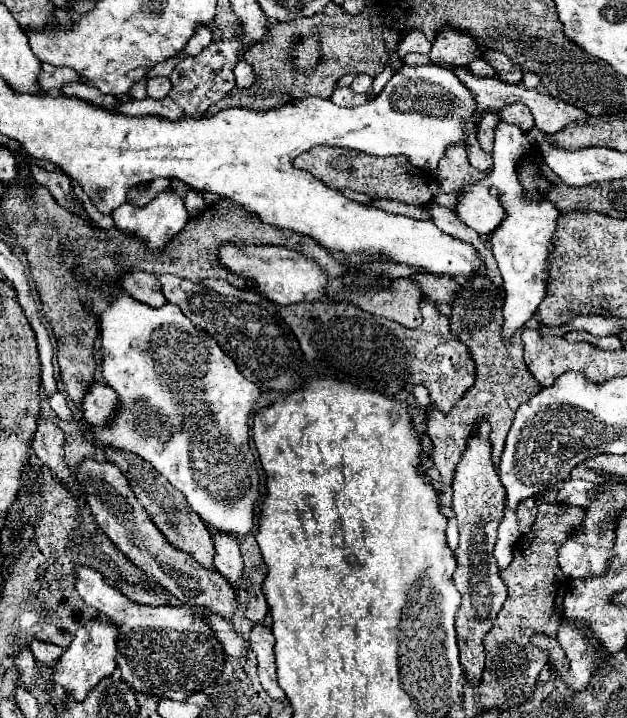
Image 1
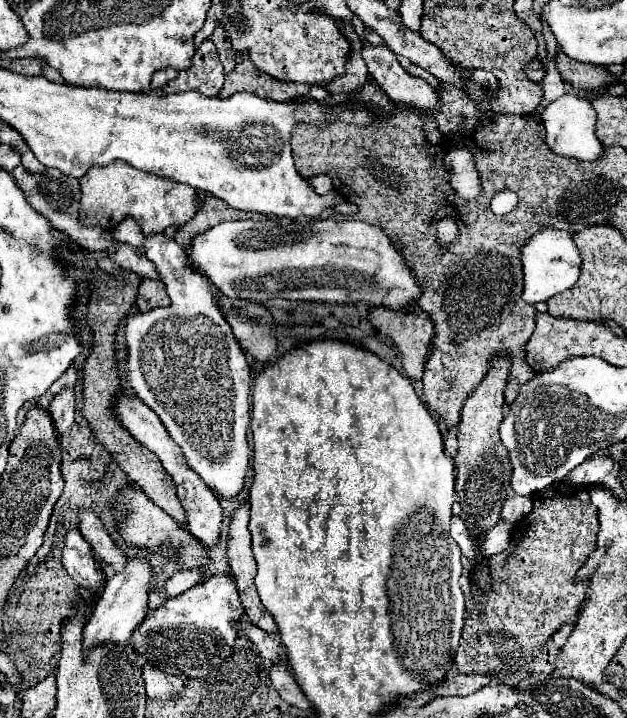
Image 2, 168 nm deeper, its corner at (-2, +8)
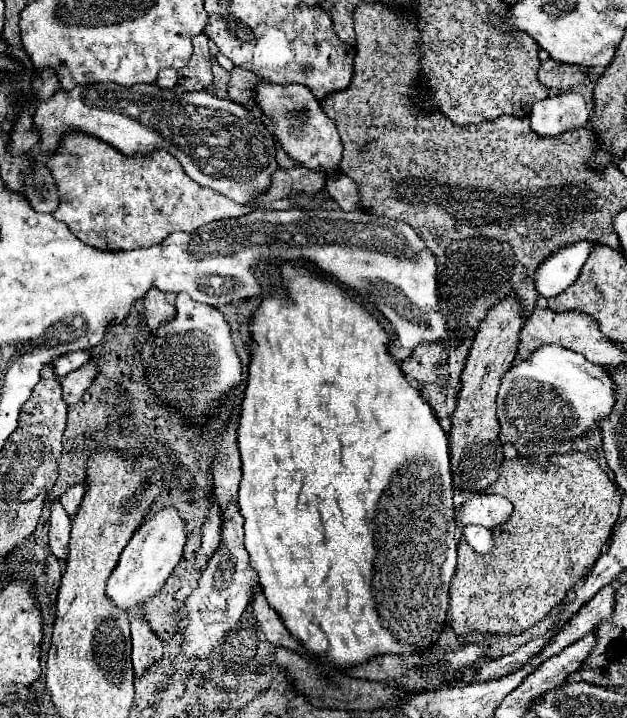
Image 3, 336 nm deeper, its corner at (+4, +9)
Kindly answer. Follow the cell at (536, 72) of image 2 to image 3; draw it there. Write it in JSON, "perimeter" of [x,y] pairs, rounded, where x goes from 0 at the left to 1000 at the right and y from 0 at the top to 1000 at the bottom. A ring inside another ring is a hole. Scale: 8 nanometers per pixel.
{"perimeter":[[[884,82],[864,85],[855,104],[858,104],[858,113],[868,121],[887,124],[887,127],[909,124],[931,110],[928,93],[922,93],[922,91],[890,91]]]}

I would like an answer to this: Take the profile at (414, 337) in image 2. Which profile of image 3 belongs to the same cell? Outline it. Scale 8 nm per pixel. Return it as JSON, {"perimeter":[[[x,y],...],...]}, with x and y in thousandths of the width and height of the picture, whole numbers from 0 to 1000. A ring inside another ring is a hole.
{"perimeter":[[[676,478],[657,486],[654,497],[641,503],[641,519],[651,528],[660,528],[667,533],[699,533],[715,536],[715,489],[708,489],[705,481],[695,478]]]}

